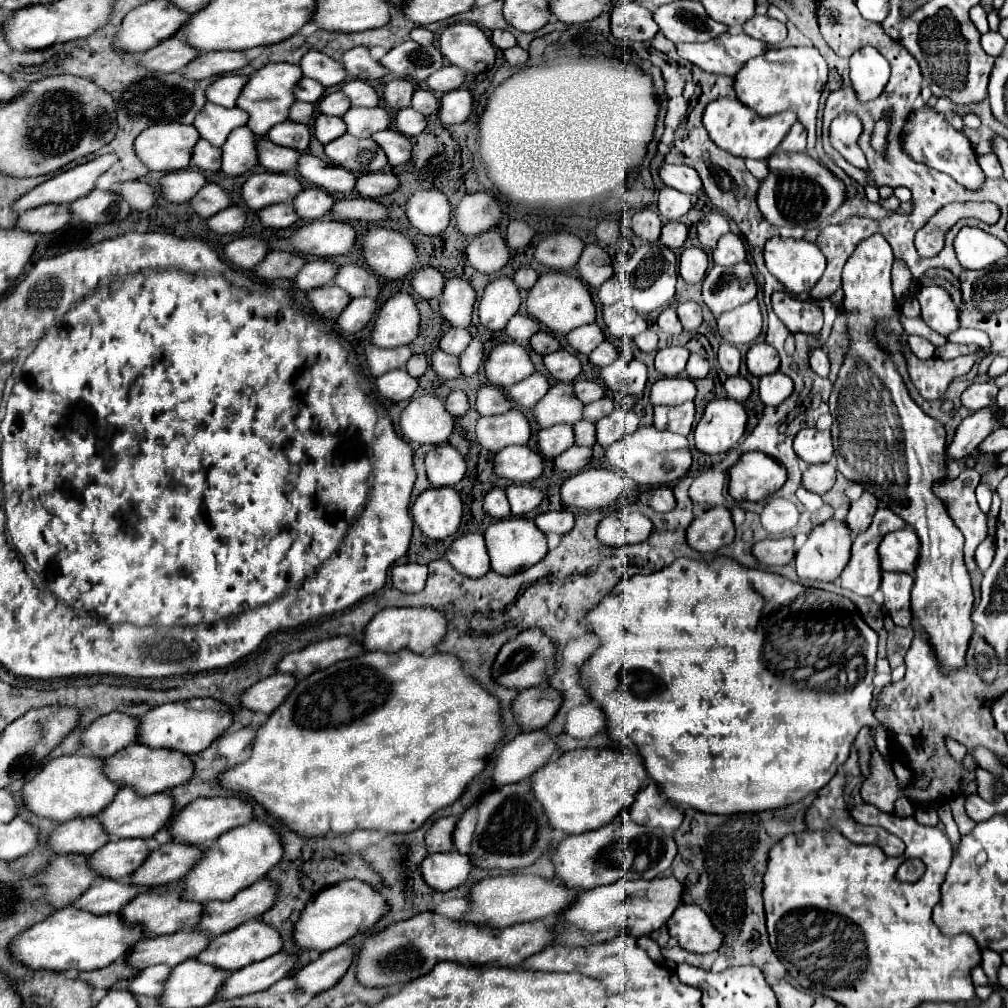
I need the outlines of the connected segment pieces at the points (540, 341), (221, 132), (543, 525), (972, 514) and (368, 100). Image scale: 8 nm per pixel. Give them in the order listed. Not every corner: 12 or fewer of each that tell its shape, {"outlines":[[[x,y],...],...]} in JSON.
{"outlines":[[[550,332],[532,336],[530,346],[546,356],[560,348]],[[206,102],[194,126],[212,146],[248,122],[240,108]],[[570,510],[544,512],[536,526],[544,534],[566,534],[574,528]],[[984,470],[960,472],[954,480],[934,482],[964,534],[964,562],[976,568],[974,552],[986,538],[986,514],[974,488]],[[364,80],[342,84],[352,106],[378,106],[376,90]]]}

